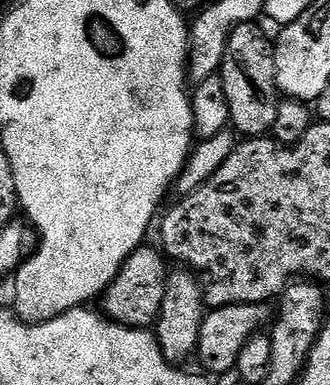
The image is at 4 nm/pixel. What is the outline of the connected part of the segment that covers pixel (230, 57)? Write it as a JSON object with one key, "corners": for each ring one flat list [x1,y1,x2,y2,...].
{"corners":[[247,22,234,28,218,77,226,87,226,100,230,100,231,129,244,138,267,135,274,124,274,116,278,116,282,95,276,86,276,48,260,24]]}

